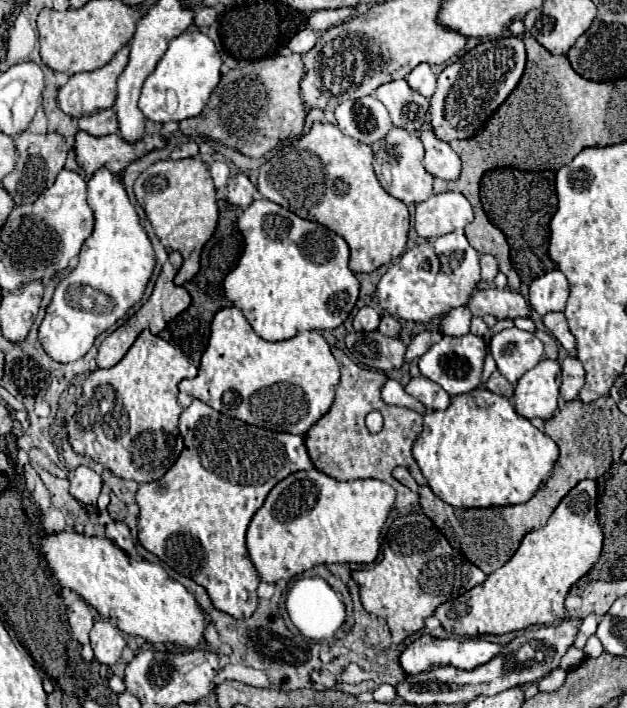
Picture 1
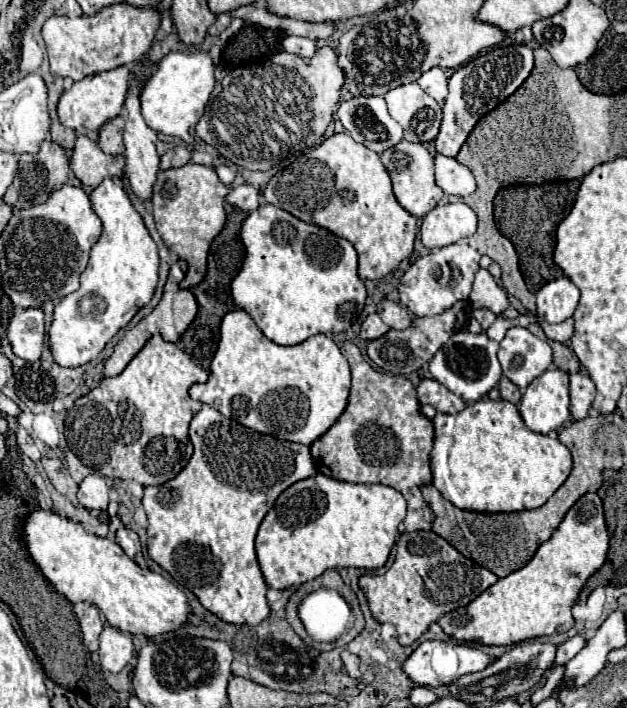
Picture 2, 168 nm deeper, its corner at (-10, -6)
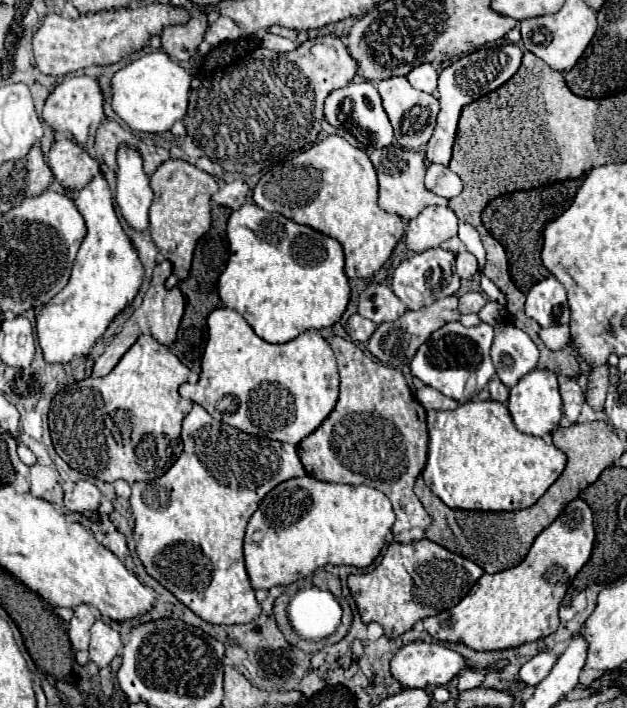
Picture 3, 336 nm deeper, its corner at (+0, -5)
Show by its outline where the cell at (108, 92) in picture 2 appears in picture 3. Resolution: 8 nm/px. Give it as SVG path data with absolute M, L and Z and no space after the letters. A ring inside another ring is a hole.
M73 75L61 81L53 93L45 101L43 109L43 121L55 131L61 133L67 139L73 139L77 145L81 145L87 152L91 152L94 147L96 131L103 121L103 93L99 87L97 77L89 75Z

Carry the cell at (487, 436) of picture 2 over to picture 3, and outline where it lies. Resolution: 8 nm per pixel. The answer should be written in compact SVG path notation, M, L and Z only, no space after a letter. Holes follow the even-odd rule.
M467 401L453 411L427 411L429 451L423 469L425 485L451 509L469 511L517 511L527 509L557 481L567 457L553 443L515 429L509 409L497 401Z

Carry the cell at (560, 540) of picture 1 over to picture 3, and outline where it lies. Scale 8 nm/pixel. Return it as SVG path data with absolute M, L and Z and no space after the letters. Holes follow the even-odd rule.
M575 499L541 531L523 563L493 575L485 573L463 601L449 611L447 619L423 619L425 631L437 641L463 643L475 651L503 651L551 635L559 627L558 611L567 587L589 561L593 541L591 509L583 499Z

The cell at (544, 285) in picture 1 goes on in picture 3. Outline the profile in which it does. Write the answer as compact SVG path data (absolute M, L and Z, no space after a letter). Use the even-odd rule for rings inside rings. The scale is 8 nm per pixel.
M553 275L533 285L527 293L525 313L541 327L569 325L569 305L563 285Z

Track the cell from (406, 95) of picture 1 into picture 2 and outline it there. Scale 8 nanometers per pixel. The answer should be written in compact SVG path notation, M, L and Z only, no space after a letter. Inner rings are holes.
M417 82L403 84L385 94L389 114L401 124L405 140L431 142L441 124L439 104Z

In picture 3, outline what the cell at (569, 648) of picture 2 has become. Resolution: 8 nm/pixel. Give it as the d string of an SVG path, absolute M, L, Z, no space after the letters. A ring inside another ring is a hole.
M543 651L543 653L535 655L533 659L529 659L519 669L519 679L525 681L527 685L537 685L549 675L549 671L555 665L555 661L557 661L557 657L553 657L549 651Z

